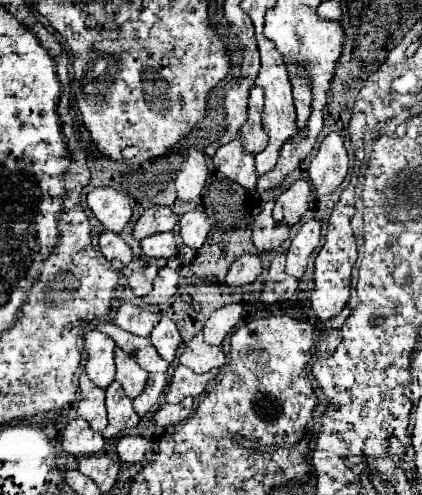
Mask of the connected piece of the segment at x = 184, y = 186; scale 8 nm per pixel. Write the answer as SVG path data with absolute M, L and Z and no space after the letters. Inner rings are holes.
M190 149L186 165L176 177L178 199L184 201L184 203L190 203L190 201L198 199L198 195L202 193L202 189L206 185L206 177L208 177L206 157L200 155L196 149Z

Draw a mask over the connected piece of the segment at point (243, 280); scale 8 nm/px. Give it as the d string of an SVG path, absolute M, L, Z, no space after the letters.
M242 255L238 257L232 267L228 269L226 275L226 285L248 285L254 283L258 279L258 275L262 273L262 263L256 255Z

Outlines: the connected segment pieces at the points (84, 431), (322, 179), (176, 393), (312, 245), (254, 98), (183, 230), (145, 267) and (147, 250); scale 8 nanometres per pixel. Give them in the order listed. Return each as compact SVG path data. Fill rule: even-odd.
M74 419L64 429L62 447L72 455L94 455L102 451L104 437L98 431L92 431L84 419Z
M328 133L310 163L310 183L320 195L330 195L346 177L348 153L338 133Z
M178 365L176 371L174 371L174 377L172 377L172 383L166 391L166 401L168 403L178 403L182 401L184 397L198 397L200 393L204 393L206 385L218 375L216 369L208 371L208 373L202 373L202 375L196 375L194 371L190 371L188 367L184 365Z
M312 219L304 223L298 229L296 237L292 239L292 245L286 253L286 273L296 279L302 279L308 265L308 257L318 247L318 243L320 243L320 221Z
M258 87L250 89L250 105L248 105L248 119L240 129L242 145L246 153L260 153L268 145L268 133L262 127L262 107L264 107L264 91Z
M188 211L180 217L180 237L184 239L184 245L190 249L200 249L206 241L206 235L210 231L210 225L206 221L204 211Z
M136 259L130 265L122 267L122 275L128 279L128 285L132 287L134 295L144 297L152 291L152 281L158 275L158 267L142 259Z
M158 233L142 239L142 253L146 257L156 257L156 259L168 259L176 255L176 241L174 233Z

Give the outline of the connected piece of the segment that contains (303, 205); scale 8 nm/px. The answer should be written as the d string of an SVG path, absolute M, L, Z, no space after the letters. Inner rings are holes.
M298 179L290 189L286 189L278 199L276 199L276 207L274 207L274 219L278 223L286 223L286 225L296 225L302 215L306 213L308 205L312 201L312 187L308 181Z

